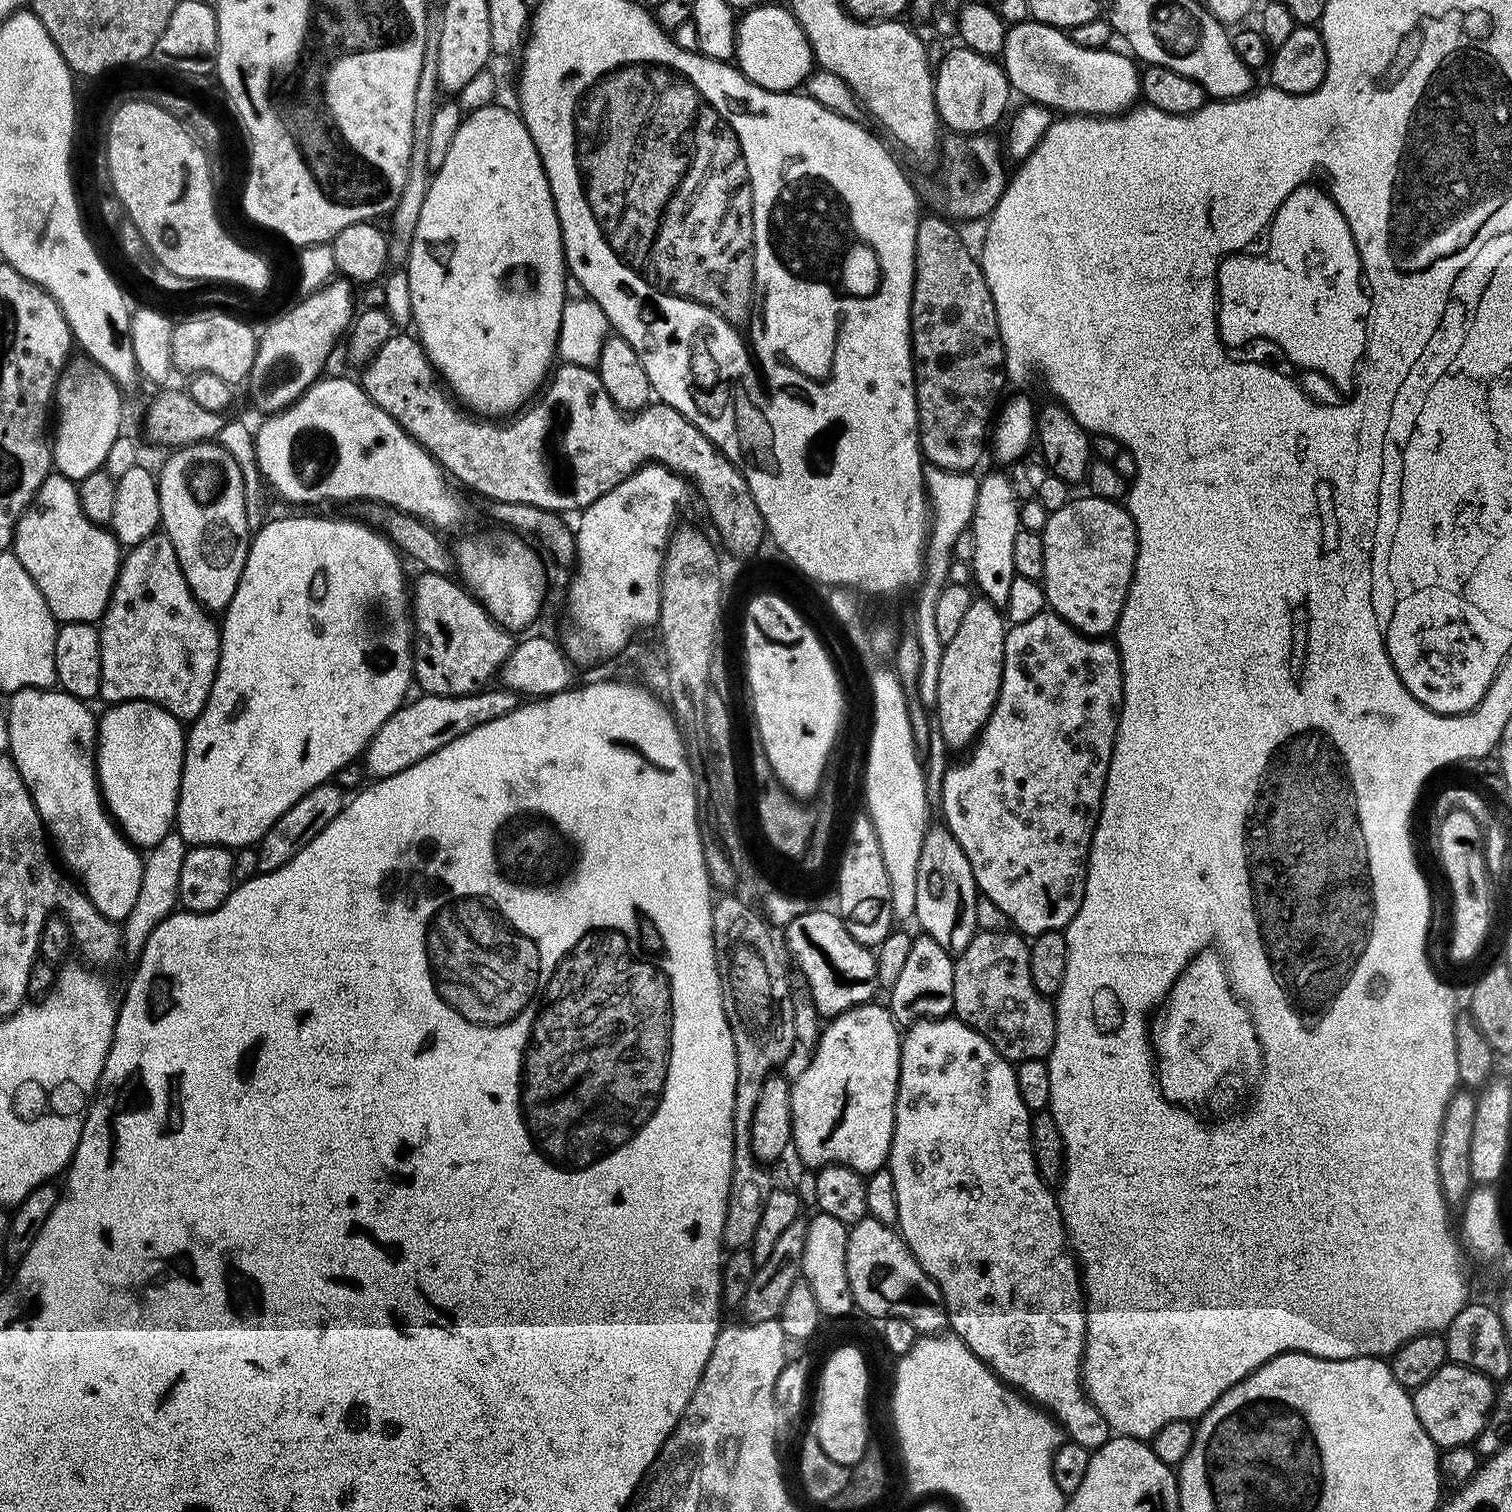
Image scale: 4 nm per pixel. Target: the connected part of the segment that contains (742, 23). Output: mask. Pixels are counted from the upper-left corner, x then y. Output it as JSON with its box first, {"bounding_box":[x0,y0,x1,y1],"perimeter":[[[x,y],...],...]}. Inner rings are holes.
{"bounding_box":[734,3,814,92],"perimeter":[[[757,3],[739,17],[734,37],[734,60],[740,75],[771,92],[790,92],[807,81],[814,71],[812,48],[802,26],[787,7]]]}

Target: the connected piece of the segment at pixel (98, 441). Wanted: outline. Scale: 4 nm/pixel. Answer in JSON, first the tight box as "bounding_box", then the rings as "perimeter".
{"bounding_box":[51,358,122,481],"perimeter":[[[87,358],[73,359],[64,370],[64,375],[60,378],[60,383],[56,385],[56,395],[54,397],[55,407],[60,407],[60,421],[55,421],[54,435],[51,437],[52,463],[55,471],[61,472],[66,478],[74,481],[81,481],[86,478],[86,474],[94,474],[101,471],[106,462],[106,454],[110,454],[110,446],[122,434],[120,428],[120,395],[122,389],[120,385],[113,382],[98,365],[92,363]]]}

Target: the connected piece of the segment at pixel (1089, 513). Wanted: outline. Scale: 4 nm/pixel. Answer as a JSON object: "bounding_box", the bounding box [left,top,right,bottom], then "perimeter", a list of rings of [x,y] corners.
{"bounding_box":[1040,494,1136,638],"perimeter":[[[1084,494],[1081,500],[1072,500],[1061,508],[1053,507],[1040,537],[1046,554],[1042,583],[1047,607],[1083,636],[1104,638],[1115,633],[1136,565],[1136,527],[1127,507],[1115,500]]]}

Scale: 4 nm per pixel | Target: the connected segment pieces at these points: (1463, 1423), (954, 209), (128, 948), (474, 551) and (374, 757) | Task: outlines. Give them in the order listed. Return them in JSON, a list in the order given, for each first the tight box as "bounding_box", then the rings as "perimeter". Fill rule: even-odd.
[{"bounding_box":[1411,1362,1494,1450],"perimeter":[[[1449,1362],[1442,1366],[1442,1370],[1438,1370],[1438,1374],[1434,1374],[1434,1378],[1430,1378],[1430,1382],[1415,1389],[1411,1398],[1418,1420],[1436,1443],[1437,1449],[1443,1450],[1472,1444],[1478,1434],[1482,1434],[1488,1415],[1492,1412],[1494,1384],[1489,1377],[1473,1368]]]},{"bounding_box":[932,134,1006,221],"perimeter":[[[952,134],[949,140],[939,145],[938,161],[940,169],[936,172],[936,181],[932,184],[932,200],[936,203],[935,211],[951,218],[953,221],[980,220],[991,216],[994,206],[1002,198],[1006,183],[1006,172],[1004,176],[1004,164],[1000,161],[1002,148],[992,134]]]},{"bounding_box":[122,830,189,958],"perimeter":[[[173,830],[162,838],[160,844],[147,853],[142,870],[142,886],[138,890],[138,898],[130,910],[130,914],[122,921],[122,948],[132,958],[139,957],[140,949],[146,946],[146,938],[173,912],[177,911],[180,895],[178,894],[178,878],[182,875],[182,862],[186,859],[189,845],[180,837],[179,832]]]},{"bounding_box":[450,536,544,628],"perimeter":[[[464,536],[450,551],[455,571],[460,572],[469,592],[503,628],[528,628],[544,604],[544,564],[541,553],[523,539],[504,540],[499,544],[488,536]]]},{"bounding_box":[362,686,522,781],"perimeter":[[[503,686],[485,687],[468,696],[430,696],[417,695],[417,700],[409,699],[400,705],[399,710],[390,714],[382,726],[378,726],[378,734],[362,753],[362,767],[373,781],[385,780],[394,774],[402,774],[414,762],[422,762],[430,754],[434,754],[442,746],[454,742],[462,734],[474,730],[478,726],[486,726],[486,722],[494,722],[494,718],[502,718],[519,708],[522,700],[517,693]]]}]

